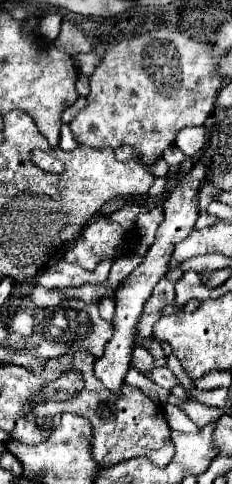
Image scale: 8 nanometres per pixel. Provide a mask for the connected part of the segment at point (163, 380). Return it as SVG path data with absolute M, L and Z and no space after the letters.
M155 367L153 371L147 373L147 377L149 377L151 381L155 381L159 387L167 389L167 391L171 391L173 387L179 385L177 377L175 377L175 375L171 373L171 369L167 369L167 367Z

